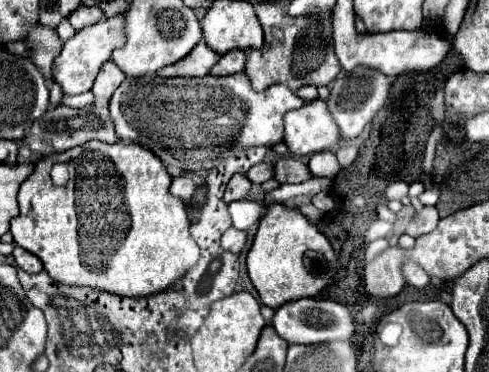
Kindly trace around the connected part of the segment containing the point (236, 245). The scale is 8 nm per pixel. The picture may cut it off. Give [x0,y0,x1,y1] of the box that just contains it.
[221,228,247,254]

